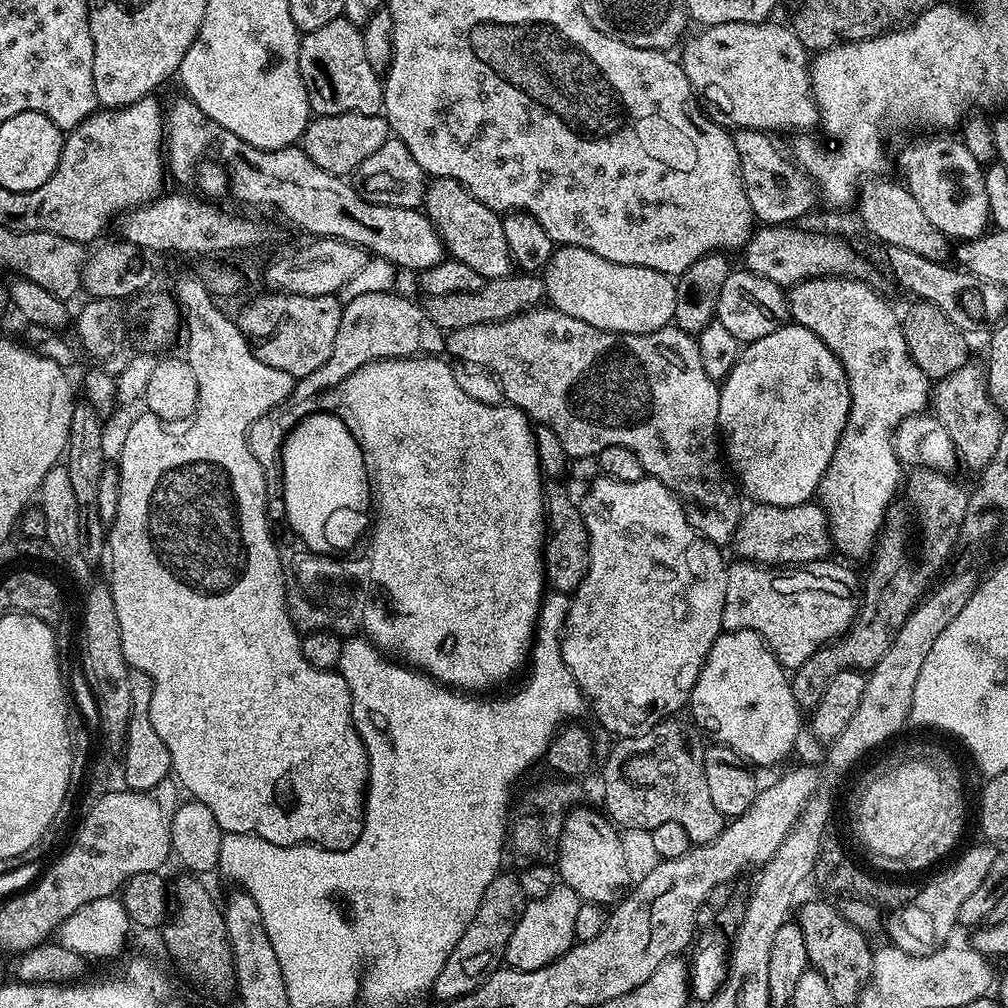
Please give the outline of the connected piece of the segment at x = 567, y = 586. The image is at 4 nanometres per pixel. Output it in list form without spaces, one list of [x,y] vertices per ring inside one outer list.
[[[548,482],[544,486],[546,539],[544,542],[544,574],[551,591],[573,593],[588,573],[588,531],[577,501],[572,501],[564,482]]]

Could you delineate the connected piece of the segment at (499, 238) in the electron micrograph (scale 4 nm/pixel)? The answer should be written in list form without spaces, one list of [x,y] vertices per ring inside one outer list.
[[[437,176],[427,181],[422,211],[438,230],[447,255],[458,262],[466,262],[473,270],[478,270],[485,281],[497,280],[513,275],[514,265],[510,246],[506,244],[506,230],[501,213],[490,210],[474,194],[470,194],[463,184],[454,178]]]

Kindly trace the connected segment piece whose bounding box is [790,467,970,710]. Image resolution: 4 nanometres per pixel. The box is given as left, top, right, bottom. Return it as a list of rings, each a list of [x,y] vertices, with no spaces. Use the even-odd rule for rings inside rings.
[[[913,467],[909,472],[912,473],[909,476],[907,473],[896,499],[884,515],[884,525],[876,534],[871,549],[872,561],[864,576],[862,572],[860,606],[852,625],[791,673],[792,693],[801,709],[816,707],[822,690],[830,686],[834,674],[870,670],[876,665],[878,658],[890,650],[890,642],[894,642],[894,634],[898,634],[902,622],[906,622],[912,609],[945,571],[944,563],[951,558],[956,539],[961,539],[968,513],[969,489],[964,489],[958,481],[951,480],[951,475],[935,468]]]

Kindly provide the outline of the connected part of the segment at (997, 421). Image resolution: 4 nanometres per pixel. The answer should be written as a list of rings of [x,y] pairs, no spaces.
[[[969,362],[963,368],[954,370],[946,378],[935,381],[930,392],[930,408],[936,419],[946,426],[956,447],[956,455],[975,470],[983,470],[994,458],[998,442],[1006,430],[1001,409],[990,398],[988,381],[983,367],[975,368]]]

